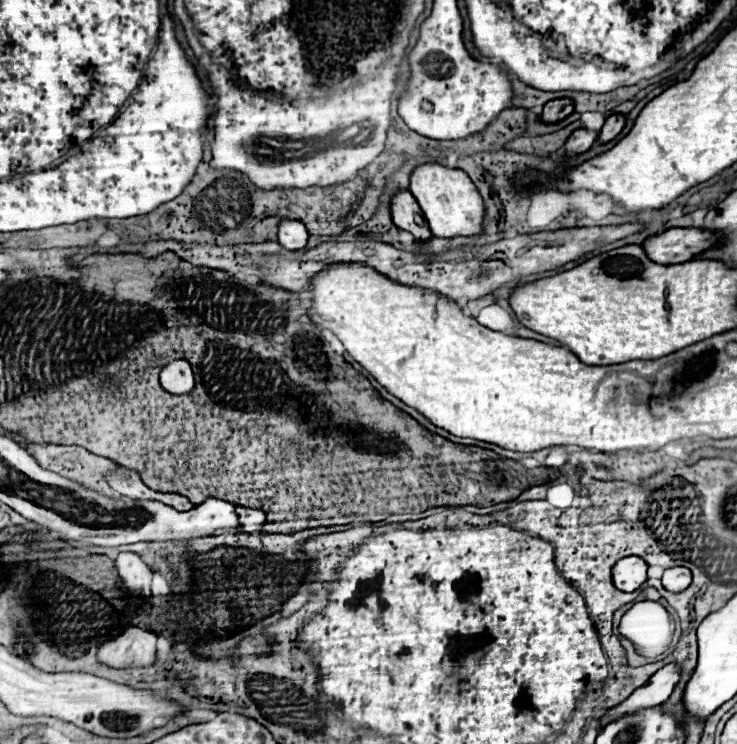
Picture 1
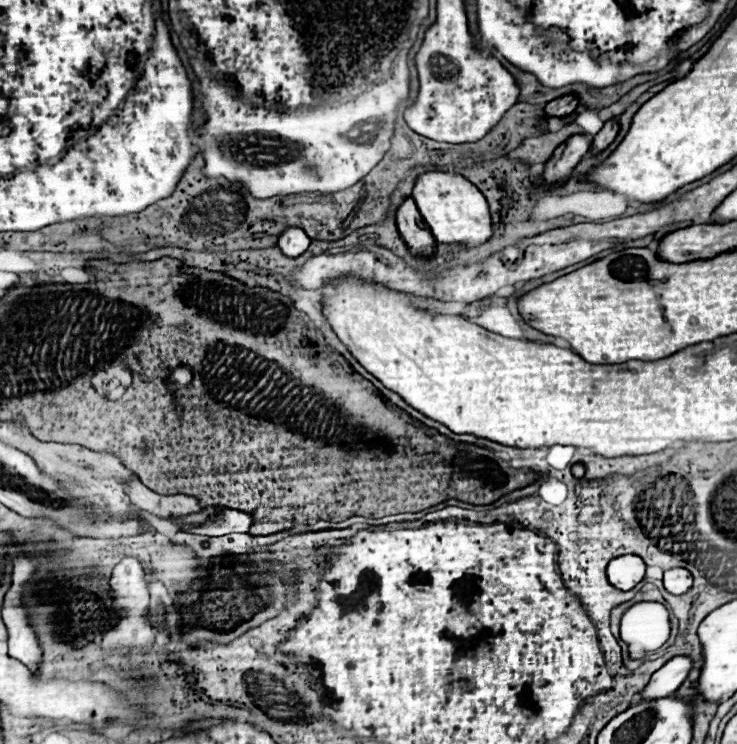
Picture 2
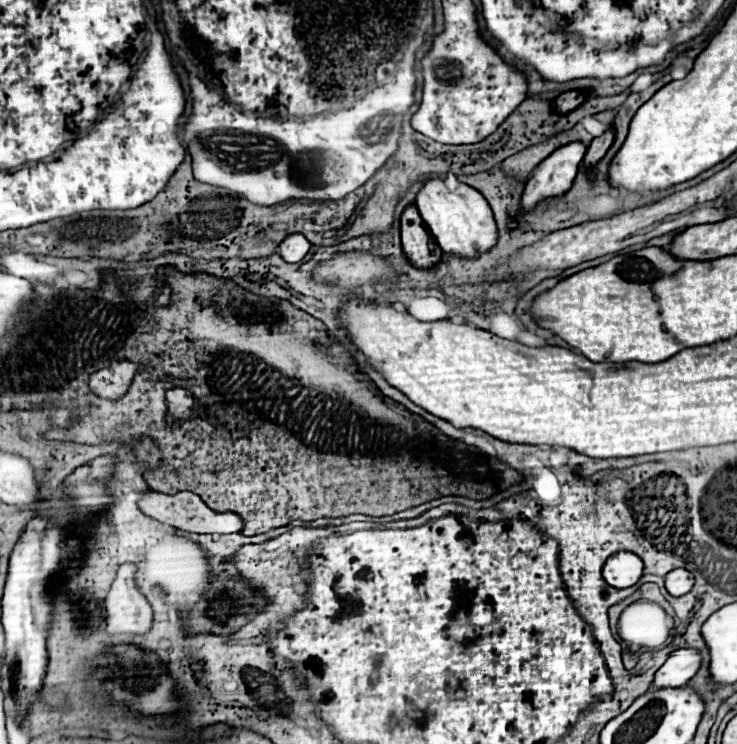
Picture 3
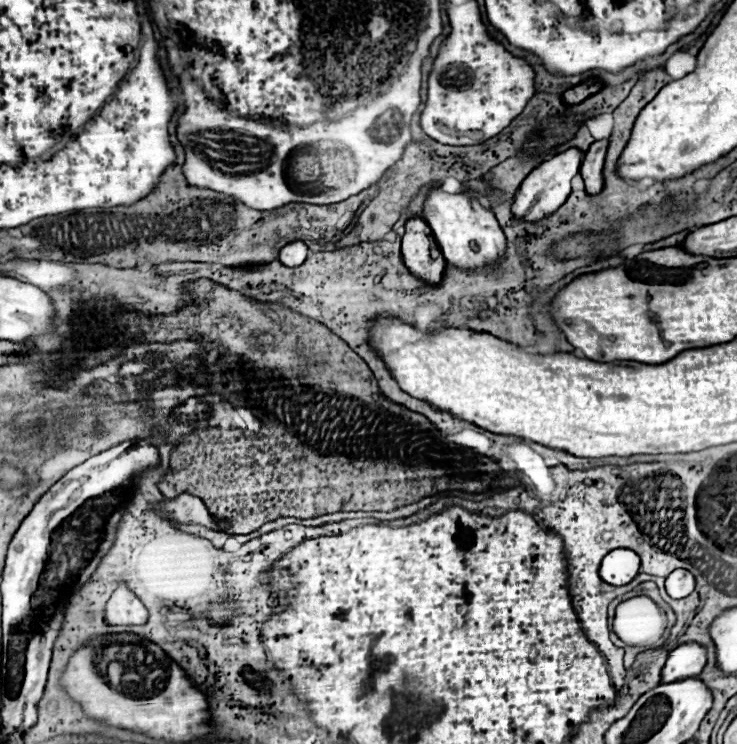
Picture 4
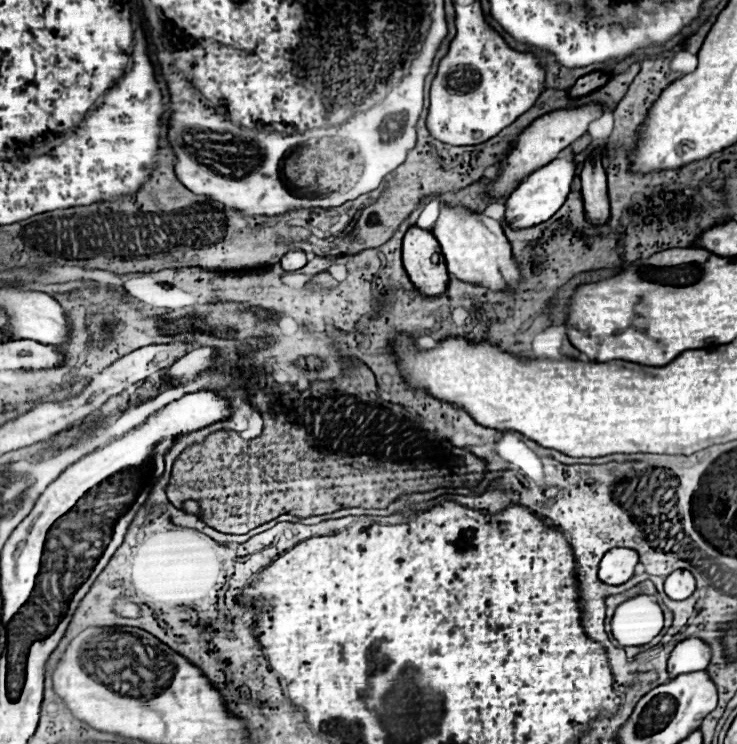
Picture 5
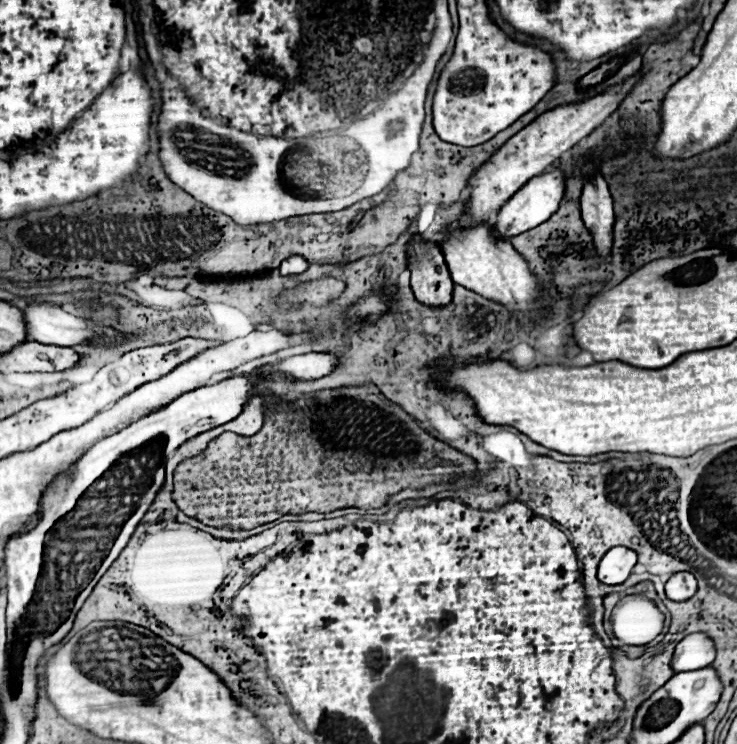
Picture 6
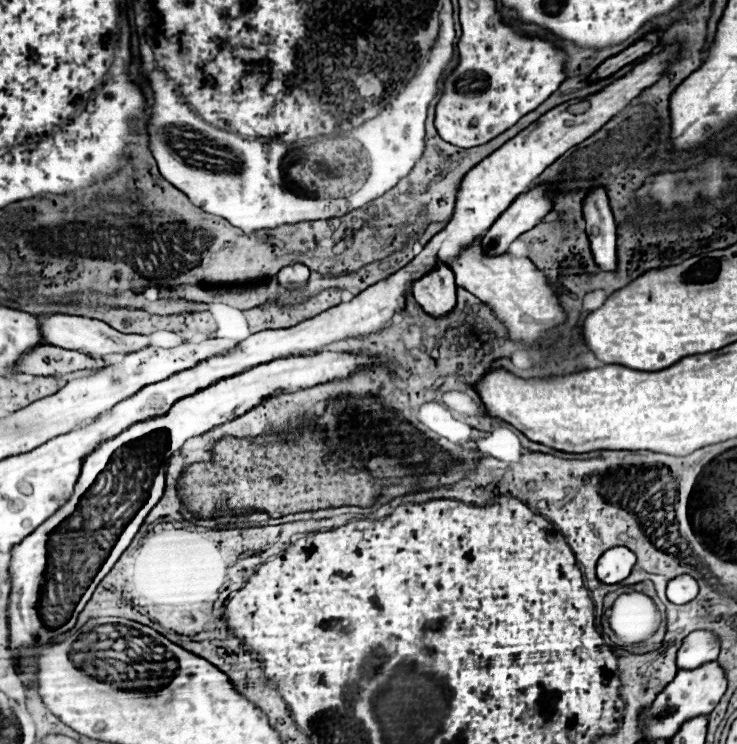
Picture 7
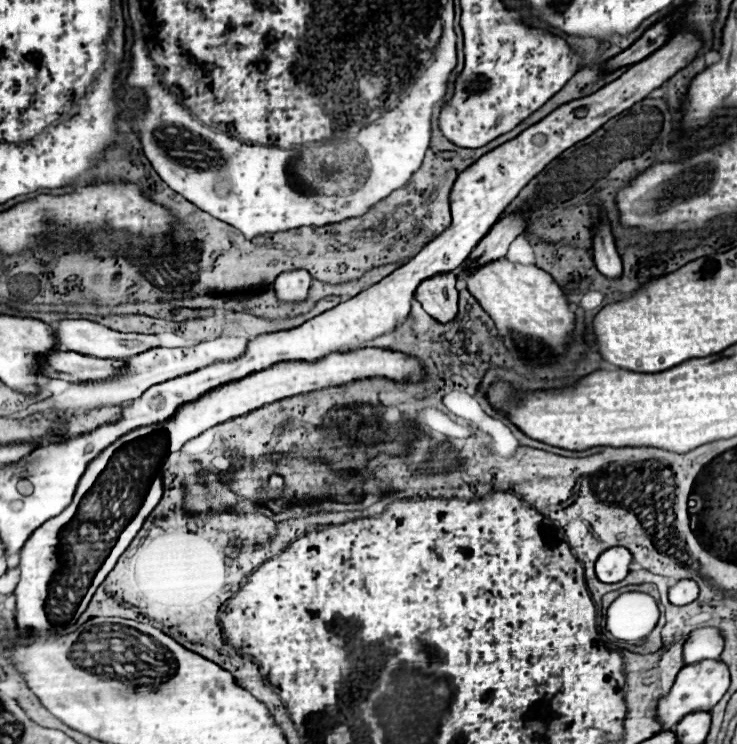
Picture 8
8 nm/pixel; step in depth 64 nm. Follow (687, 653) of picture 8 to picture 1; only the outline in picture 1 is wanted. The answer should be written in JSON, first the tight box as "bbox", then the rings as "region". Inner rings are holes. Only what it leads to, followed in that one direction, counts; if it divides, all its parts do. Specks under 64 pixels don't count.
{"bbox":[600,664,680,726],"region":[[[668,664],[668,666],[660,668],[644,686],[636,688],[636,692],[632,692],[632,696],[628,696],[628,700],[616,704],[616,708],[610,708],[600,718],[600,726],[606,726],[612,720],[620,720],[620,718],[640,712],[644,708],[660,706],[662,702],[668,700],[668,696],[672,694],[678,680],[680,680],[680,666]]]}

